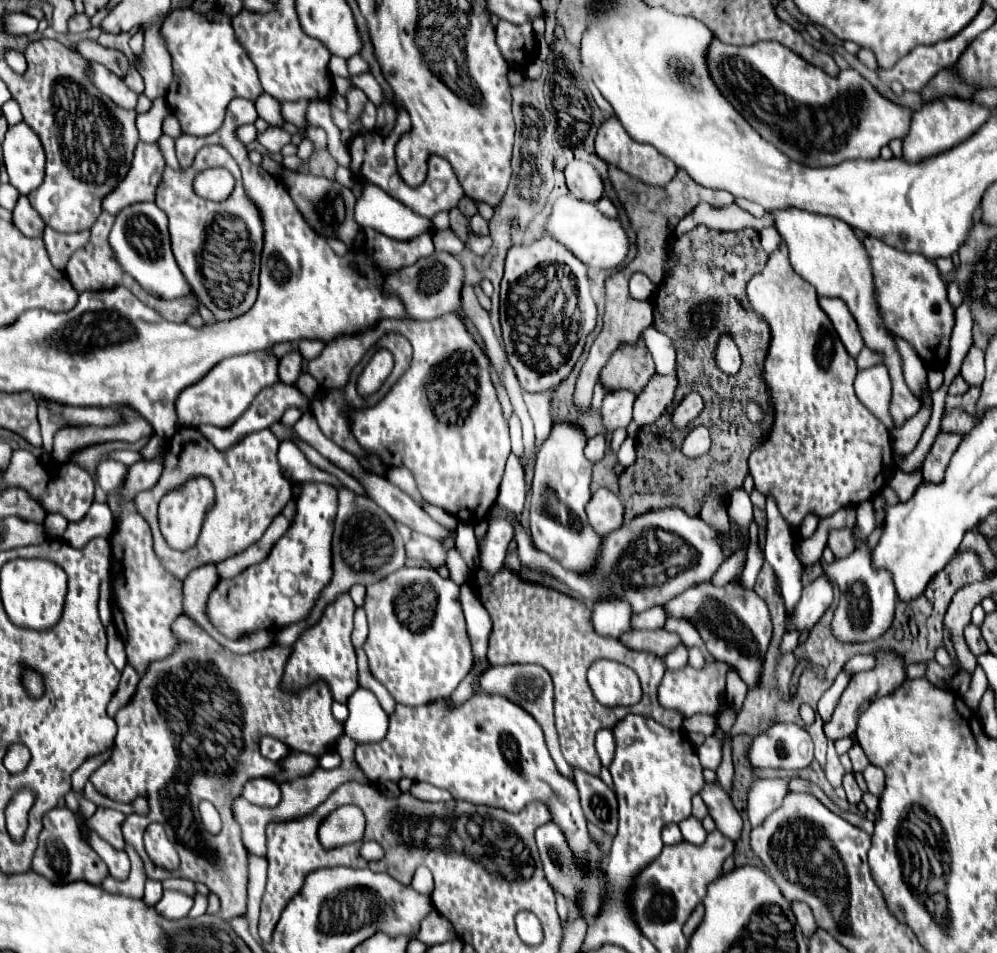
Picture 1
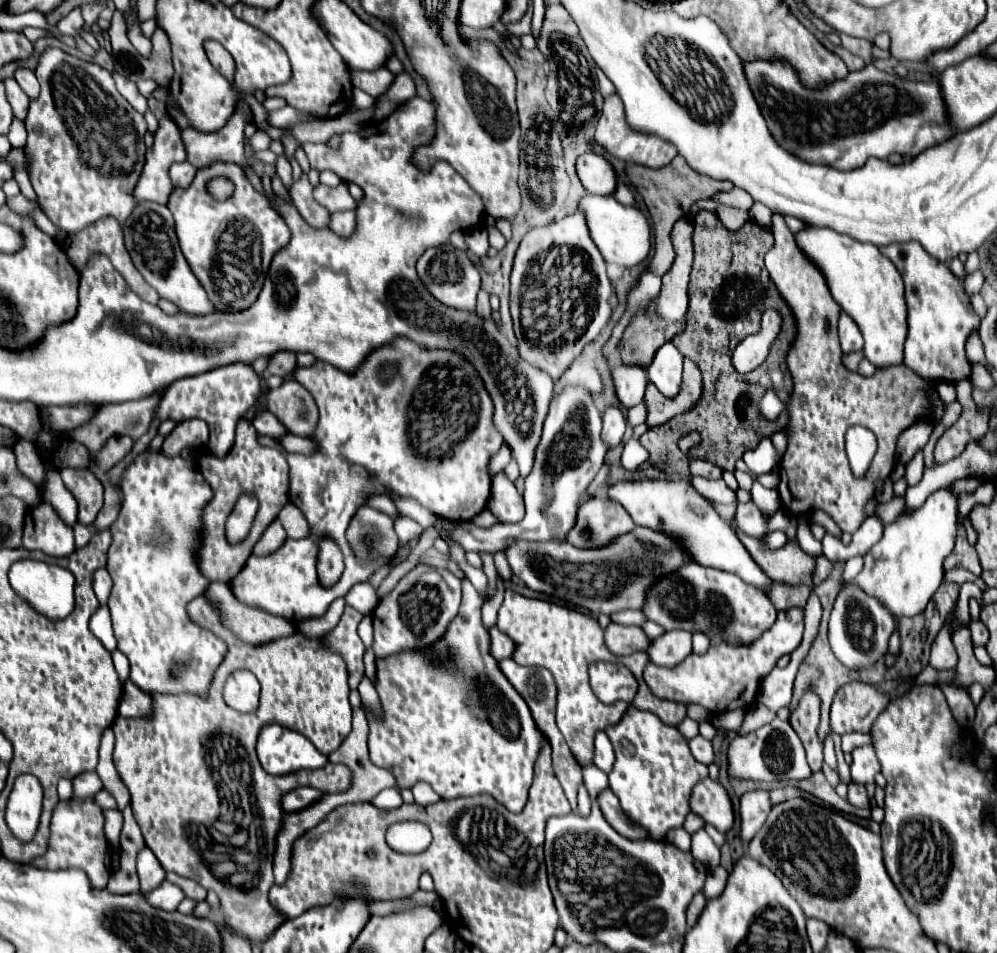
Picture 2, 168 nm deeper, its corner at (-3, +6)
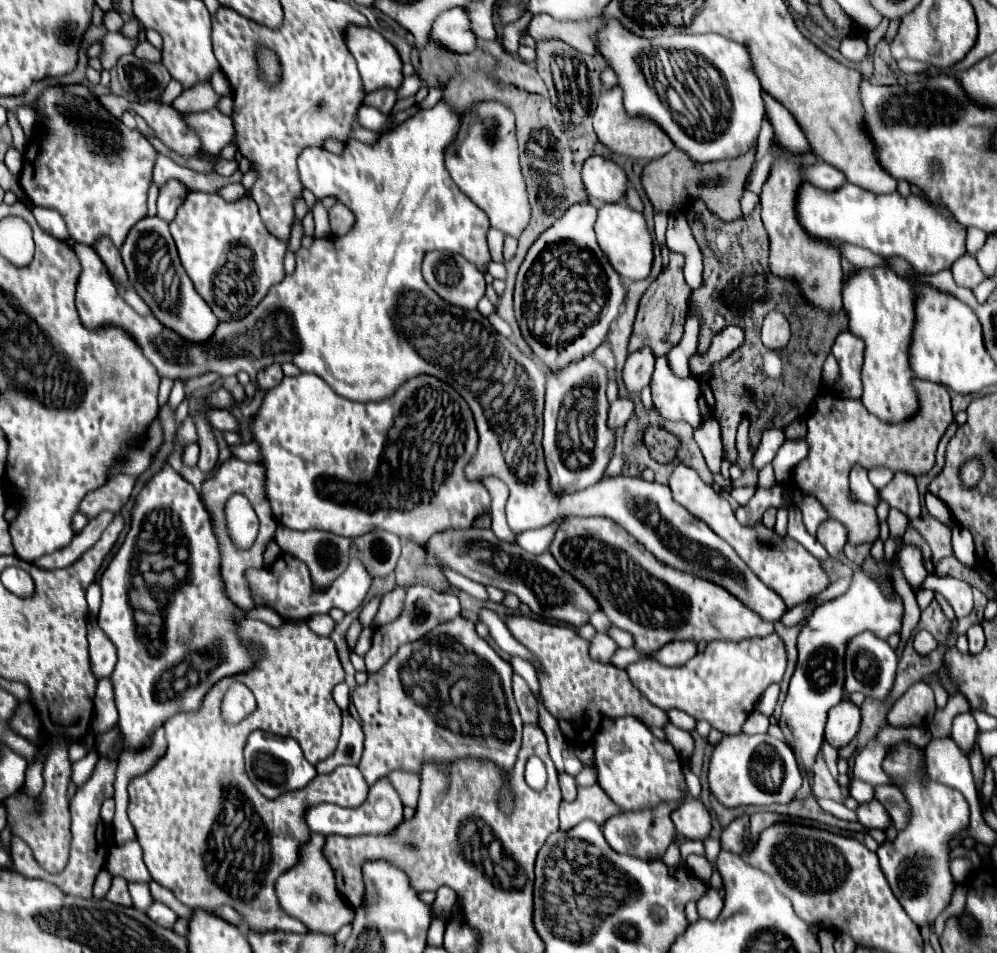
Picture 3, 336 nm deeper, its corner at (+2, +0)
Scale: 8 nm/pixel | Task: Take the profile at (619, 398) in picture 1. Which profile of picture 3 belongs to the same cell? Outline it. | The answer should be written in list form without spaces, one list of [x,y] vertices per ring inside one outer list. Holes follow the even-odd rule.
[[[641,348],[629,354],[623,368],[623,382],[629,392],[641,392],[649,382],[655,368],[655,354],[651,348]]]

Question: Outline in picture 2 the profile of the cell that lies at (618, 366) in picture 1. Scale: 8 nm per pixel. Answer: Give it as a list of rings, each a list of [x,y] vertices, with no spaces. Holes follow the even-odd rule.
[[[678,220],[672,228],[672,246],[676,252],[676,260],[672,264],[672,268],[662,276],[662,290],[658,294],[658,298],[652,300],[652,304],[646,308],[644,314],[636,316],[630,326],[624,330],[624,336],[618,344],[620,350],[620,358],[622,364],[636,364],[636,366],[644,366],[648,368],[650,362],[654,360],[654,352],[668,340],[672,340],[674,334],[684,330],[684,314],[688,308],[688,296],[686,296],[686,286],[688,286],[688,276],[690,276],[690,268],[692,268],[692,258],[694,258],[694,250],[692,250],[692,224],[688,220]]]

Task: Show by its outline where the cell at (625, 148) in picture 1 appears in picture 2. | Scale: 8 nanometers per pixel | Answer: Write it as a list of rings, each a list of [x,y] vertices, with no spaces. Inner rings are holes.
[[[616,94],[604,100],[602,116],[600,116],[598,126],[596,126],[596,142],[598,142],[600,146],[604,146],[606,152],[612,154],[614,158],[620,158],[622,162],[642,164],[642,166],[652,168],[652,170],[658,170],[658,168],[668,166],[668,164],[674,160],[674,156],[676,156],[674,146],[670,146],[668,142],[660,140],[658,136],[642,134],[642,132],[630,130],[630,126],[626,124],[626,118],[624,118],[624,106],[622,106],[622,102],[620,102],[620,98],[618,98]]]

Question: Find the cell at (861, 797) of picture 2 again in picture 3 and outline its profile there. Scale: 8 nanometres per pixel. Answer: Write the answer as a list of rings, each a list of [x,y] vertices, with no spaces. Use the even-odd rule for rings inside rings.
[[[873,800],[873,802],[867,802],[867,804],[859,804],[857,808],[857,814],[859,814],[859,822],[865,826],[865,828],[879,828],[879,830],[887,830],[891,826],[891,818],[887,814],[887,810],[883,808],[881,802]]]

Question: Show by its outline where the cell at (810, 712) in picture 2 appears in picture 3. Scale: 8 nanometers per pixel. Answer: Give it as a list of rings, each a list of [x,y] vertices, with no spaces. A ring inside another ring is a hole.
[[[903,546],[899,552],[899,558],[893,560],[887,568],[885,562],[877,564],[871,556],[865,560],[863,568],[865,572],[853,574],[851,588],[847,594],[839,596],[837,600],[817,608],[809,618],[807,624],[801,628],[797,638],[797,668],[789,684],[787,698],[783,702],[781,720],[779,726],[785,734],[785,738],[791,742],[799,768],[805,776],[805,768],[811,768],[815,762],[815,756],[823,742],[823,728],[827,720],[829,708],[837,706],[843,700],[843,688],[845,688],[845,650],[847,644],[861,632],[869,630],[877,638],[887,640],[891,634],[899,634],[901,630],[901,618],[903,618],[903,602],[897,594],[893,598],[885,598],[877,586],[877,580],[873,576],[883,576],[891,582],[891,572],[895,566],[901,566],[907,582],[911,586],[923,584],[927,578],[927,570],[923,566],[921,550],[917,546]]]

